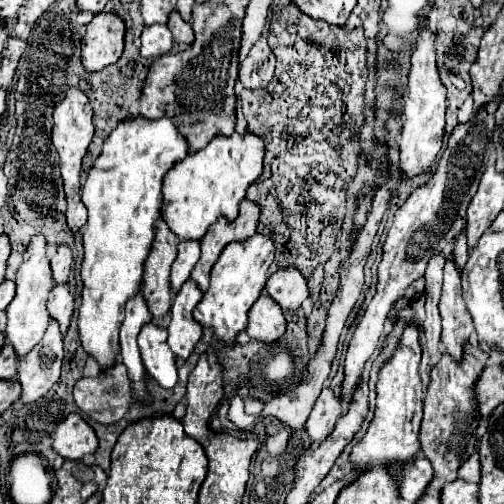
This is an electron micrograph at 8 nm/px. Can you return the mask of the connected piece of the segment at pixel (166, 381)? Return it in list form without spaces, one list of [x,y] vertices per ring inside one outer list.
[[[146,324],[138,336],[138,348],[142,352],[142,362],[146,366],[146,372],[162,386],[162,388],[174,388],[178,382],[176,374],[176,356],[170,352],[166,342],[168,332],[164,328],[158,328],[156,324]]]

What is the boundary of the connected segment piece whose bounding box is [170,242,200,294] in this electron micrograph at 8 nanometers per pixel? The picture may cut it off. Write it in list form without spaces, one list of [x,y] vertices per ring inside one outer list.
[[[186,242],[186,244],[178,244],[178,258],[172,264],[170,270],[170,290],[172,294],[176,294],[182,284],[190,278],[190,272],[194,268],[194,264],[198,262],[198,242]]]

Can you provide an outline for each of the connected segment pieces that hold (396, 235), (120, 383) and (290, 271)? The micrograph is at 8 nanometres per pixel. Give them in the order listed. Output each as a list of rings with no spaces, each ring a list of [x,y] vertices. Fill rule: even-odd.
[[[500,96],[494,102],[490,102],[482,112],[474,114],[474,118],[468,124],[454,128],[434,176],[428,180],[428,184],[416,188],[410,194],[410,198],[398,208],[394,222],[388,230],[388,238],[382,246],[382,262],[378,266],[376,296],[366,308],[364,316],[360,318],[352,334],[352,340],[348,344],[346,378],[342,386],[344,400],[348,400],[354,388],[358,386],[368,358],[382,346],[382,330],[392,304],[400,300],[418,278],[424,276],[426,264],[434,254],[450,250],[454,238],[466,226],[466,208],[480,184],[482,172],[486,170],[490,158],[488,150],[492,144],[494,112],[498,108],[498,102]]]
[[[118,364],[110,376],[80,378],[72,394],[76,406],[100,424],[118,422],[132,404],[130,380],[126,380],[126,368],[122,368],[122,364]]]
[[[282,268],[266,282],[266,292],[284,308],[296,310],[308,298],[306,278],[296,268]]]

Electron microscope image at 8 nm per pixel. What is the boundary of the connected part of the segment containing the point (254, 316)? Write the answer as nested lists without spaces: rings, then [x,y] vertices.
[[[262,292],[262,300],[258,298],[250,308],[248,320],[248,336],[264,344],[276,342],[286,330],[286,320],[280,306],[266,292]]]

